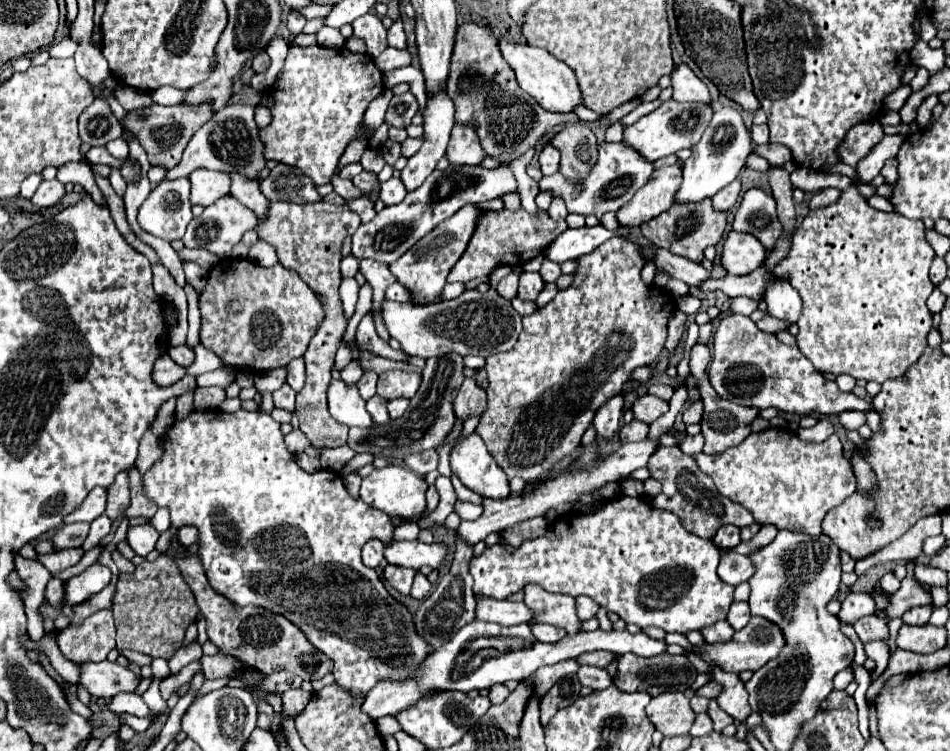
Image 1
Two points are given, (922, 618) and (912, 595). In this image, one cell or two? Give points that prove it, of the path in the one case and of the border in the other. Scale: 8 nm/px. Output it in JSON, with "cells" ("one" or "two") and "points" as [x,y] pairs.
{"cells":"two","points":[[901,619],[902,615],[904,615],[906,611],[909,611],[914,607],[926,605],[933,606]]}

